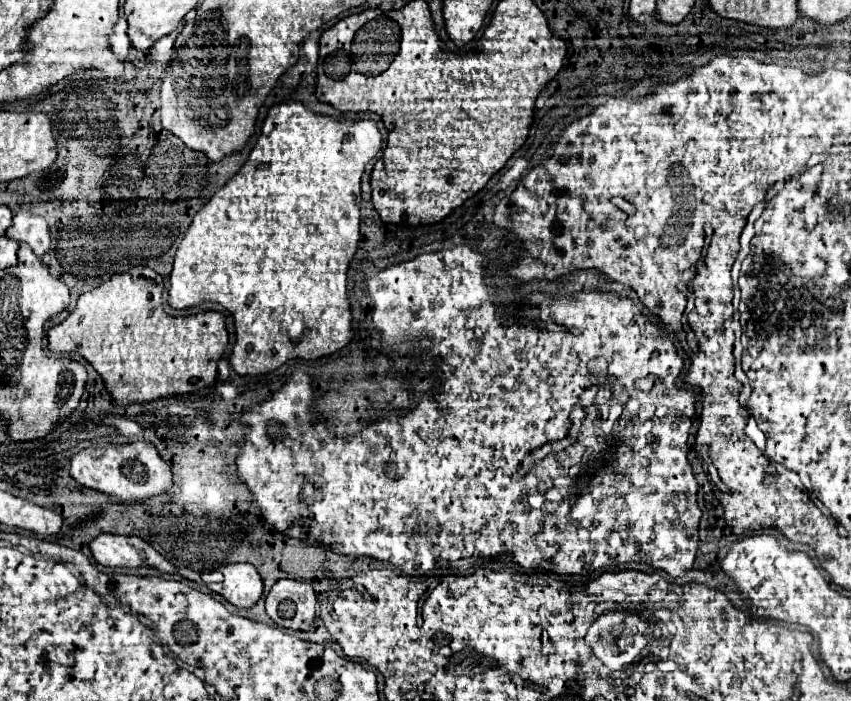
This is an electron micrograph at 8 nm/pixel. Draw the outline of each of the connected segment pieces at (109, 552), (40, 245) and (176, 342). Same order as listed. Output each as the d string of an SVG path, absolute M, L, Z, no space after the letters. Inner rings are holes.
M104 533L90 543L90 551L94 559L106 567L124 567L124 569L152 567L160 573L177 573L198 584L202 582L200 573L187 567L174 567L140 537L122 537Z
M24 209L14 215L14 223L6 231L6 235L18 243L26 243L38 257L42 257L50 249L50 235L44 217L32 215Z
M142 265L132 267L130 273L114 275L98 289L82 293L70 317L64 323L48 329L48 349L56 355L74 351L80 353L98 371L108 393L118 405L128 405L136 401L150 403L162 397L190 395L214 385L216 365L228 345L224 315L216 311L204 311L190 317L170 317L162 309L162 289L162 277Z

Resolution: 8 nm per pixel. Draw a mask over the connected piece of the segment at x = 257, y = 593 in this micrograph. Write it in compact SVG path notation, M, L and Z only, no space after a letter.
M234 563L222 567L224 581L214 585L214 593L222 595L238 609L250 609L262 597L262 579L258 571L248 563Z

